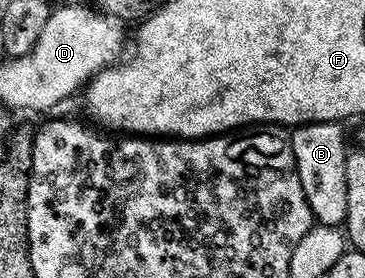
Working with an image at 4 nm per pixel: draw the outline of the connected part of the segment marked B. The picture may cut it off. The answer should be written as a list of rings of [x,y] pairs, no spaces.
[[[313,121],[310,125],[297,126],[289,134],[300,187],[304,187],[308,207],[314,212],[315,222],[319,225],[341,226],[348,211],[348,183],[344,179],[348,146],[342,128],[336,121]]]

